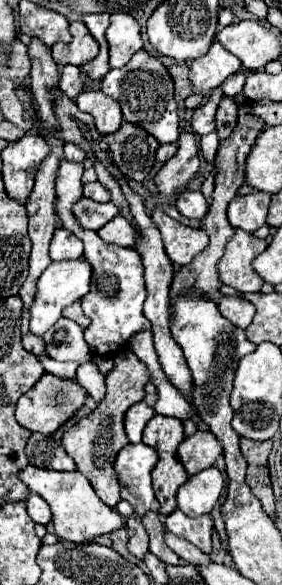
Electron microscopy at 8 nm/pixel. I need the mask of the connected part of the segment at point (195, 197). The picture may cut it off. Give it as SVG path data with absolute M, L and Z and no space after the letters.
M192 190L182 192L182 196L176 200L176 208L182 216L196 218L196 220L202 220L208 212L208 204L202 192L192 192Z

